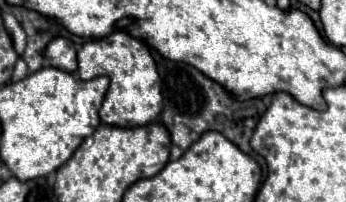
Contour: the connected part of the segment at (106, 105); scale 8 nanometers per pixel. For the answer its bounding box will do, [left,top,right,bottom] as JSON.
[78,28,162,128]

